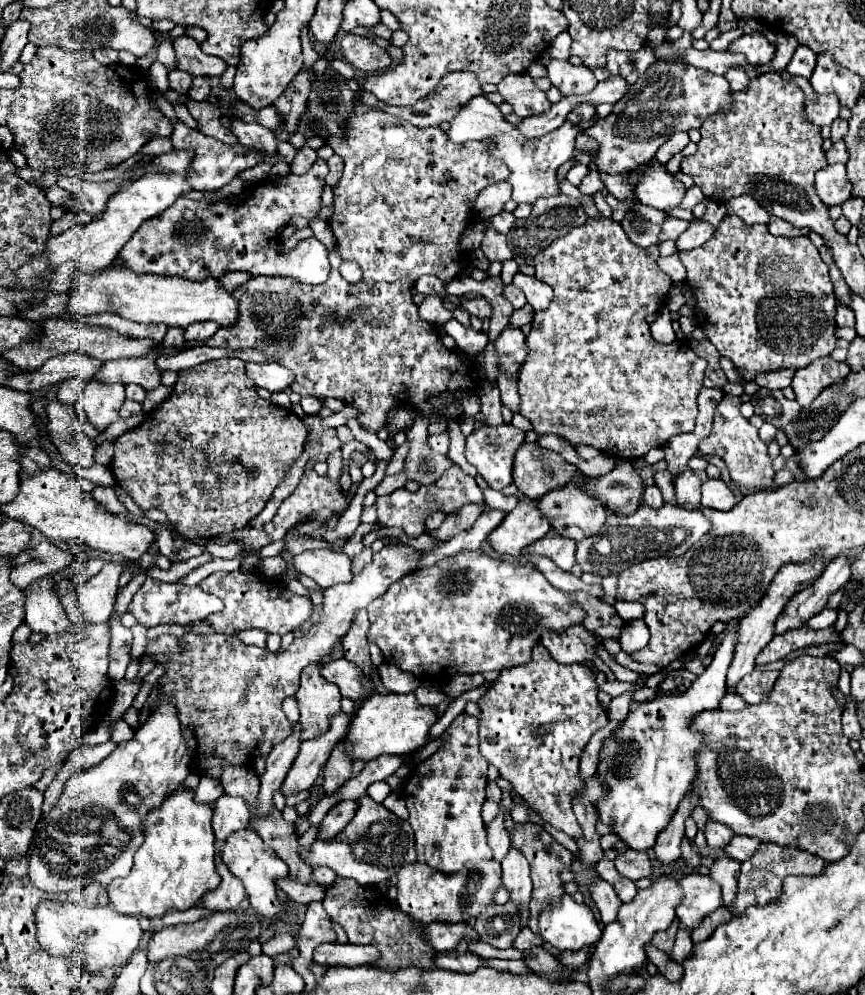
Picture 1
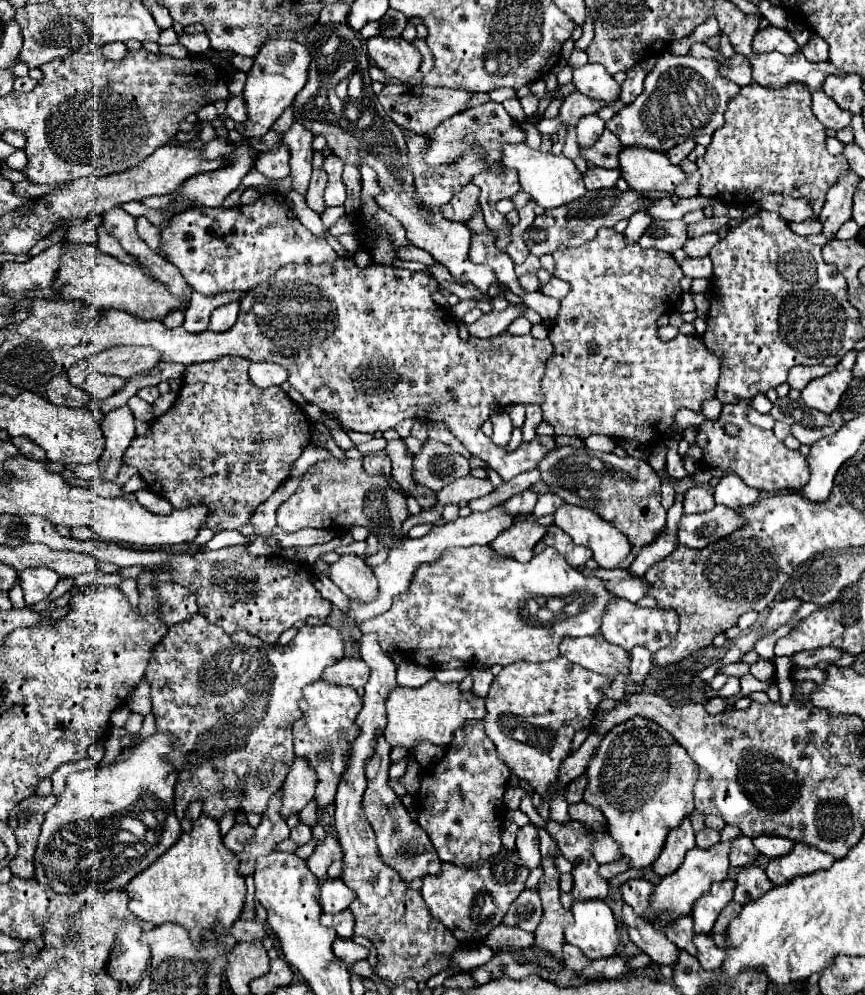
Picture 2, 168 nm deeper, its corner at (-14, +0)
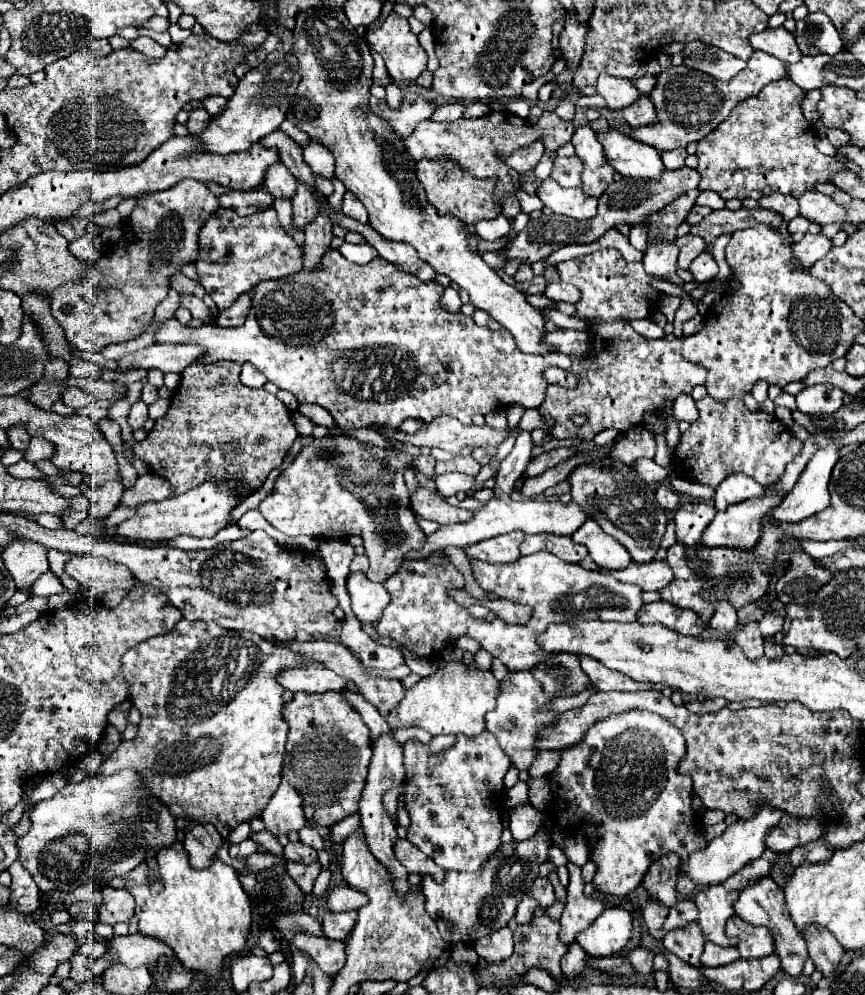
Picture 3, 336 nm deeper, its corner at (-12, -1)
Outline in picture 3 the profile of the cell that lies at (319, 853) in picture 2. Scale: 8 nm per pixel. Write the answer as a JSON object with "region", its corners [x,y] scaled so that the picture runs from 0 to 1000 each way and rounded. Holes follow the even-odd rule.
{"region":[[[333,867],[333,877],[351,897],[358,897],[361,891],[363,891],[365,881],[370,879],[370,867],[361,867],[361,869]]]}

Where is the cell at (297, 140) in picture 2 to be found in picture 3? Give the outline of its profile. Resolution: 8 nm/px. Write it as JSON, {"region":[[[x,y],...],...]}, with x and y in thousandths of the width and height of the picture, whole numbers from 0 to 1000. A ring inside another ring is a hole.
{"region":[[[345,184],[345,192],[338,200],[338,226],[340,226],[340,230],[351,232],[354,224],[358,224],[358,220],[363,220],[363,212],[368,212],[368,208],[361,198],[361,192],[351,184]]]}

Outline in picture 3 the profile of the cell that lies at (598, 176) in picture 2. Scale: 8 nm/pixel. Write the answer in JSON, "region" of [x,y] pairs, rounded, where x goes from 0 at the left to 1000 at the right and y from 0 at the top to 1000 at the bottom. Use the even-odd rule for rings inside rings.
{"region":[[[661,156],[661,158],[643,158],[636,178],[643,184],[647,184],[650,188],[671,188],[673,168],[675,166],[666,156]]]}

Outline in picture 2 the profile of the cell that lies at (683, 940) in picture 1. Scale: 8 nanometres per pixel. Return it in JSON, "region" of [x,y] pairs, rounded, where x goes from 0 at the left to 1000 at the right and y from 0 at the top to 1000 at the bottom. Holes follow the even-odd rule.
{"region":[[[805,939],[802,941],[802,951],[807,955],[805,963],[812,969],[814,975],[830,975],[839,963],[839,957],[830,953],[818,939]]]}

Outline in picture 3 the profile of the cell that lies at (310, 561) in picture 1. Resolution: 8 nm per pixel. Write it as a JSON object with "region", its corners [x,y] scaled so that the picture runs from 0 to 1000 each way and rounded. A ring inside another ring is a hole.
{"region":[[[409,576],[402,580],[402,596],[407,600],[407,614],[418,626],[435,628],[442,614],[451,606],[451,596],[442,586],[428,584],[421,576]]]}

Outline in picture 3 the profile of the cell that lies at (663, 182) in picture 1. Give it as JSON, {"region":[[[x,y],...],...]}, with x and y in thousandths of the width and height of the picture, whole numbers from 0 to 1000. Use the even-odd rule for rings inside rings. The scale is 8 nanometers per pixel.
{"region":[[[703,130],[689,136],[698,148],[701,162],[717,176],[735,180],[761,180],[765,176],[768,166],[763,154],[756,152],[756,148],[738,144],[714,130]]]}

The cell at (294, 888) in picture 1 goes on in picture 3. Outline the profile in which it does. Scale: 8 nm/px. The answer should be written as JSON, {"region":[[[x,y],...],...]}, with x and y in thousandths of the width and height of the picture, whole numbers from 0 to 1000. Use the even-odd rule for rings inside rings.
{"region":[[[393,889],[379,895],[379,906],[377,906],[382,916],[412,916],[414,912],[423,910],[423,899],[416,895],[409,895],[402,889]]]}

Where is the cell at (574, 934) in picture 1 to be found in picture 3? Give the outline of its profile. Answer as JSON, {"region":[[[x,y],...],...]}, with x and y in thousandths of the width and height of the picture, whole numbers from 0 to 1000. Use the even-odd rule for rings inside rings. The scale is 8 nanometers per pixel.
{"region":[[[703,912],[668,940],[671,952],[682,962],[705,962],[721,956],[731,942],[731,920],[721,912]]]}

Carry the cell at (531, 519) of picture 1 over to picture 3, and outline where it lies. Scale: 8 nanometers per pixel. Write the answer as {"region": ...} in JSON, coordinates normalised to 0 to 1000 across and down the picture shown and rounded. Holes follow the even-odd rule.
{"region":[[[592,534],[585,538],[576,538],[571,542],[560,542],[557,546],[548,546],[536,554],[543,562],[555,562],[562,566],[590,566],[601,560],[599,550],[603,544],[606,544],[606,536]]]}

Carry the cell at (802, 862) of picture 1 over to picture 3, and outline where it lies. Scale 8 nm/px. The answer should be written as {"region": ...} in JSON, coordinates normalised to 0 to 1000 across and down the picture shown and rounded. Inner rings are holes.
{"region":[[[943,843],[943,845],[936,845],[927,851],[920,851],[918,855],[913,855],[913,867],[918,871],[936,865],[936,867],[950,867],[955,863],[960,863],[962,855],[960,851],[955,851],[955,845],[953,843]]]}

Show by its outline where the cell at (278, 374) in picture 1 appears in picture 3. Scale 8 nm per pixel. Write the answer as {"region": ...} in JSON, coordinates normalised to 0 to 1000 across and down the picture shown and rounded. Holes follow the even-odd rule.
{"region":[[[284,365],[280,367],[280,375],[277,375],[277,383],[284,387],[284,389],[294,389],[294,391],[301,391],[305,389],[305,385],[310,383],[291,365]]]}

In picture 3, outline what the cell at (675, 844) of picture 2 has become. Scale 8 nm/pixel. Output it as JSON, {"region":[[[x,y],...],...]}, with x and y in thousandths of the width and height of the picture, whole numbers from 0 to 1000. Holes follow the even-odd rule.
{"region":[[[772,859],[758,865],[749,873],[742,891],[751,904],[761,904],[763,908],[770,908],[770,912],[777,912],[784,906],[779,895],[782,881],[784,881],[784,867],[786,867],[784,859]]]}

